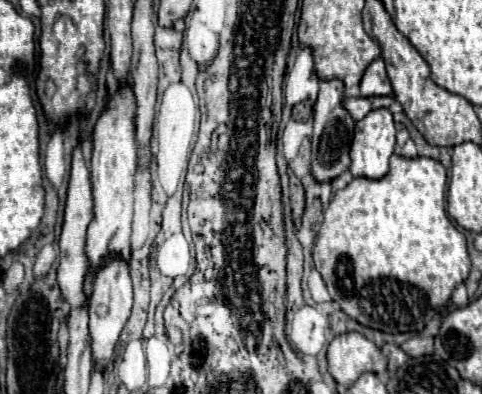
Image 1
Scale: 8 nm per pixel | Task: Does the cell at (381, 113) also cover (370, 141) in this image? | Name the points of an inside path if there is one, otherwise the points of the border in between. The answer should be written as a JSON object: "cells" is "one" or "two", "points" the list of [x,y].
{"cells":"one","points":[[367,127]]}

